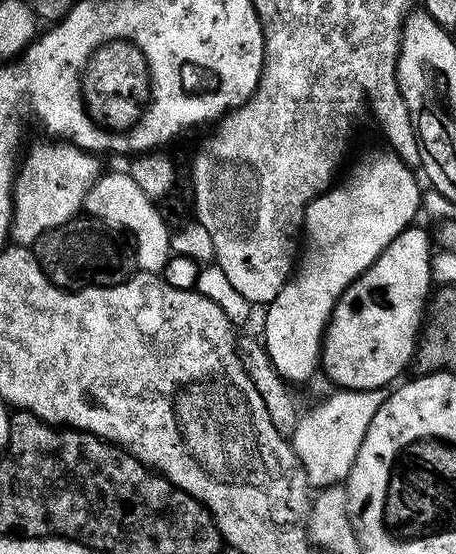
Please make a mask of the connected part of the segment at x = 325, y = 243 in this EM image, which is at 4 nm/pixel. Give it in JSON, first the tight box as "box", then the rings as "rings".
{"box":[264,149,423,385],"rings":[[[389,149],[374,151],[363,163],[355,165],[354,176],[347,183],[339,182],[331,186],[306,206],[305,243],[301,248],[296,270],[286,280],[276,298],[265,308],[264,346],[266,352],[270,354],[272,365],[287,383],[291,385],[302,383],[305,379],[313,377],[314,370],[316,372],[319,370],[322,336],[326,333],[326,325],[330,321],[331,313],[334,312],[336,301],[344,293],[344,289],[352,285],[356,277],[360,277],[378,260],[383,249],[415,222],[414,214],[419,214],[423,192],[418,191],[414,174],[415,172],[397,158],[393,151]]]}

